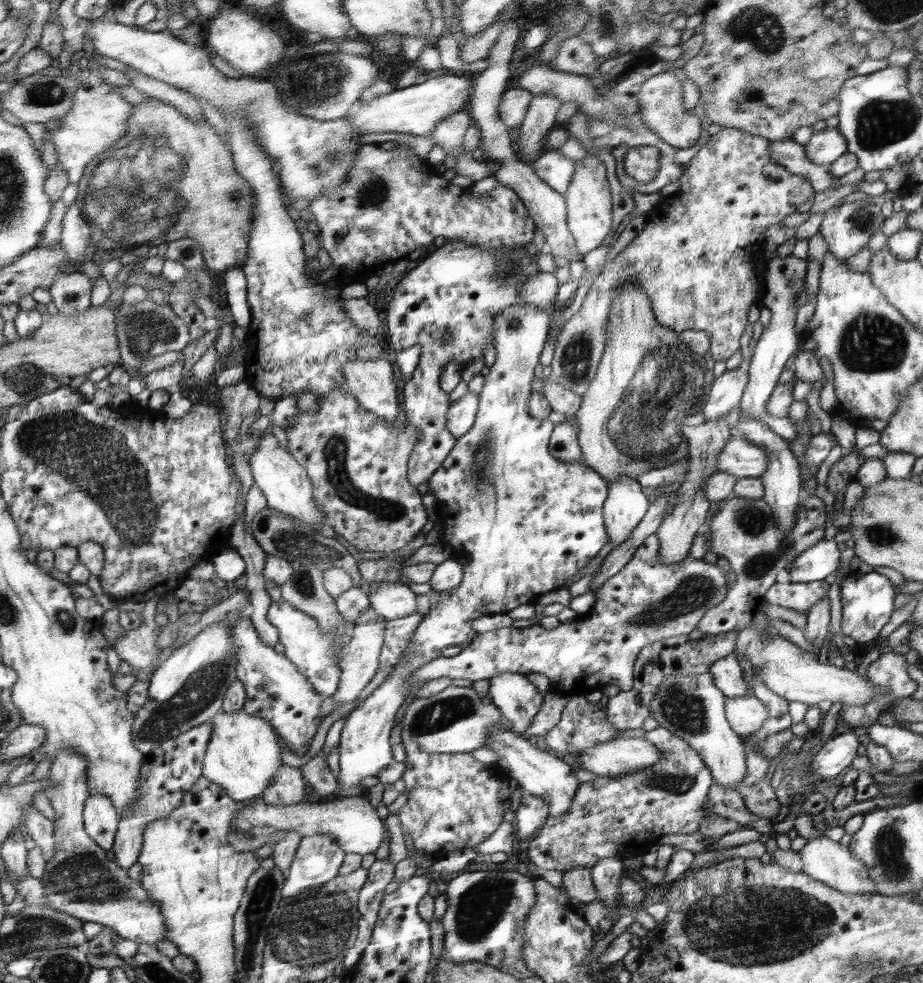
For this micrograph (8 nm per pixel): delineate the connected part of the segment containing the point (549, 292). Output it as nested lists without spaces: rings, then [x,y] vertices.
[[[540,271],[519,281],[519,298],[539,310],[545,310],[559,295],[558,282],[554,273]]]

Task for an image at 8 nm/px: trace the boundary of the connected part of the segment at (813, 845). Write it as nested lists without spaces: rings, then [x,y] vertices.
[[[825,834],[808,839],[799,850],[799,854],[804,863],[802,872],[812,876],[814,880],[830,885],[831,888],[838,889],[844,894],[876,894],[875,883],[870,877],[870,868],[860,860],[856,860],[850,848],[830,840]]]

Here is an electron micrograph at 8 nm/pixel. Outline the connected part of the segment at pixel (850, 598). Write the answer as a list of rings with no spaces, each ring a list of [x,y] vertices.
[[[872,571],[868,573],[849,574],[840,586],[842,603],[841,630],[844,635],[856,640],[858,648],[869,647],[874,638],[878,638],[880,630],[888,622],[890,614],[894,612],[894,586],[890,579]]]

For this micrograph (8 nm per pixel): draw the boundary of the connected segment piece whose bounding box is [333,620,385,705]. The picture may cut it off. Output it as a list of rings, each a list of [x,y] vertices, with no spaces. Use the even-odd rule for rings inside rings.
[[[372,620],[351,627],[351,641],[342,649],[341,678],[334,700],[348,704],[370,682],[378,670],[384,630],[385,620]]]

